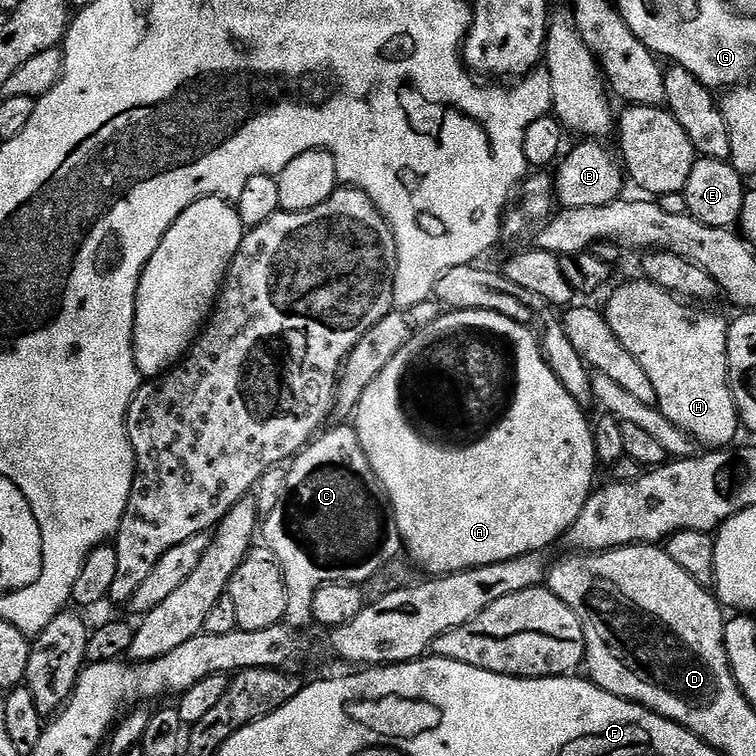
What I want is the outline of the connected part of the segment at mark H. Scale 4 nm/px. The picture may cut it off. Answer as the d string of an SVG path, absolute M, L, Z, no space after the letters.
M639 278L640 280L632 280L629 284L624 284L612 297L608 300L608 305L603 305L602 311L604 317L610 322L610 330L614 330L614 334L618 334L618 342L622 342L622 346L626 346L626 350L630 350L630 354L634 354L634 358L642 366L642 370L646 370L646 375L650 378L650 383L654 386L654 394L656 395L656 407L660 409L662 414L666 414L666 418L670 418L670 422L674 426L678 426L687 436L692 437L697 445L707 446L712 450L727 448L733 443L731 441L736 436L736 431L741 431L740 412L736 408L734 402L734 394L732 388L728 384L728 326L729 321L723 320L720 316L715 316L712 312L703 312L703 307L693 306L691 303L685 302L683 299L677 298L673 293L662 290L656 284L647 278Z

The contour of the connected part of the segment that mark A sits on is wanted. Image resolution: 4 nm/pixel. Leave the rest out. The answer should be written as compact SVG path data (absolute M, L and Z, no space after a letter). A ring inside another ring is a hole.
M477 308L448 310L433 324L420 329L411 340L408 340L406 346L402 346L402 350L398 350L398 354L390 358L386 370L382 370L382 374L378 374L378 378L374 378L374 382L370 382L370 386L362 394L360 405L356 407L354 413L354 427L362 442L362 450L366 450L366 458L374 474L378 474L390 498L400 538L406 552L409 552L407 555L411 563L416 566L421 564L428 574L465 572L467 568L490 566L494 562L506 562L510 558L518 558L531 552L543 553L544 548L550 547L555 540L563 541L568 535L570 526L574 526L578 514L582 514L588 497L594 491L592 479L596 476L596 468L598 469L592 437L594 428L590 420L588 424L580 408L583 408L581 401L574 399L550 370L547 360L544 359L544 353L540 351L540 345L536 343L536 338L530 329L524 328L518 322L497 312L483 312ZM403 384L412 384L408 396L412 399L412 408L416 412L404 412L404 404L400 401L400 387ZM495 388L500 388L500 396L504 400L496 400ZM440 392L448 399L448 404L452 408L460 404L456 392L464 392L464 408L468 412L428 412L432 404L439 402ZM483 392L485 402L493 403L492 412L472 412L476 408L476 396L482 395Z

